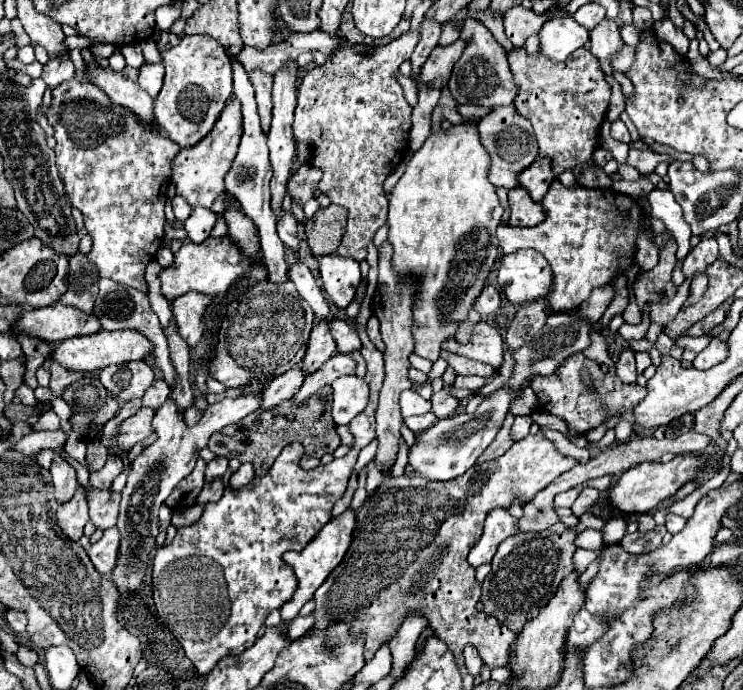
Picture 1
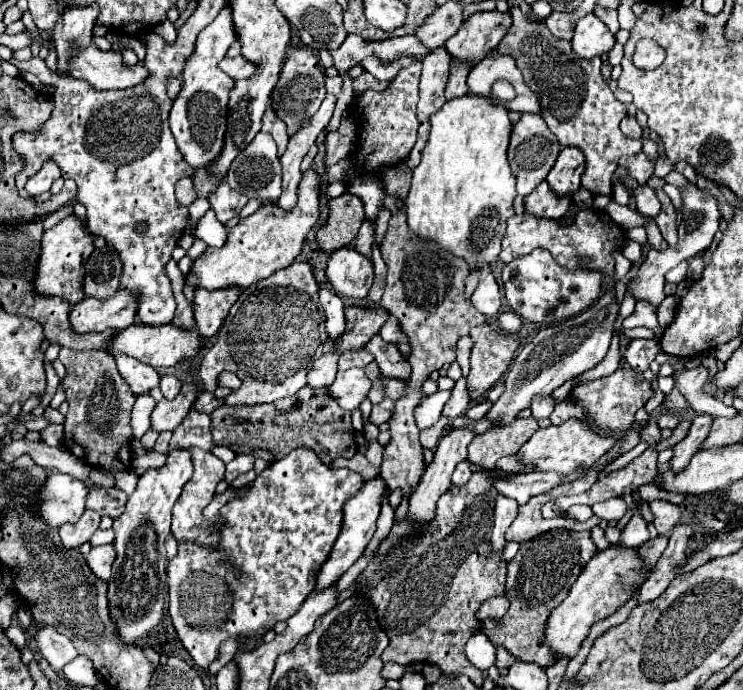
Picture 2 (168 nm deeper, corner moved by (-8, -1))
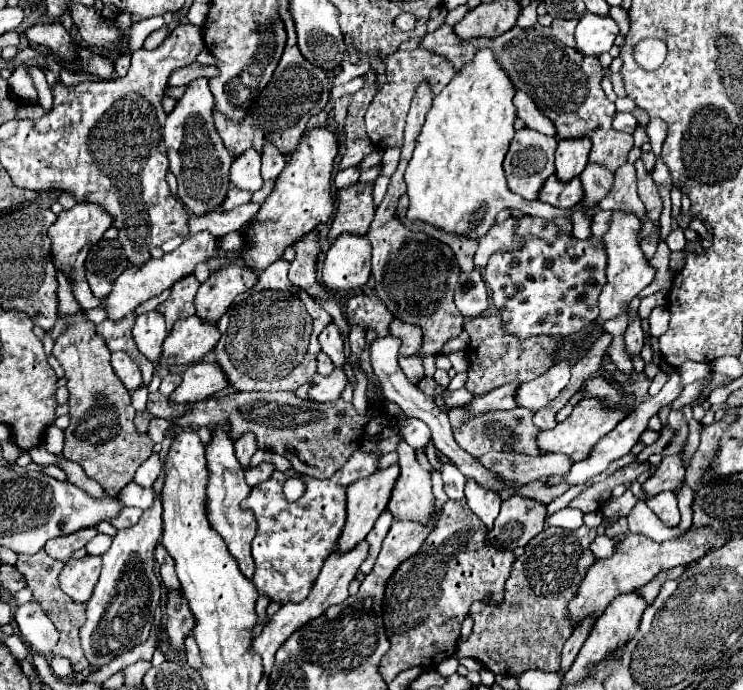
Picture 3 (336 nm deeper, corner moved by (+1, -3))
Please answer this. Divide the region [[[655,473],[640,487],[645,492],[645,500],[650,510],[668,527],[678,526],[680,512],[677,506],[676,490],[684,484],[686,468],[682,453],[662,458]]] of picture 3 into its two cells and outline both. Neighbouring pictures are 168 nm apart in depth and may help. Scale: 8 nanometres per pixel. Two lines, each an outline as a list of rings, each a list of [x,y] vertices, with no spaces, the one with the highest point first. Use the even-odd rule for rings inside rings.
[[[682,453],[664,455],[662,459],[656,466],[655,473],[643,485],[640,485],[645,492],[644,502],[667,490],[676,492],[684,484],[686,468]]]
[[[667,490],[645,502],[650,510],[653,510],[655,515],[659,517],[661,523],[668,527],[678,526],[680,522],[680,512],[675,493],[676,492]]]

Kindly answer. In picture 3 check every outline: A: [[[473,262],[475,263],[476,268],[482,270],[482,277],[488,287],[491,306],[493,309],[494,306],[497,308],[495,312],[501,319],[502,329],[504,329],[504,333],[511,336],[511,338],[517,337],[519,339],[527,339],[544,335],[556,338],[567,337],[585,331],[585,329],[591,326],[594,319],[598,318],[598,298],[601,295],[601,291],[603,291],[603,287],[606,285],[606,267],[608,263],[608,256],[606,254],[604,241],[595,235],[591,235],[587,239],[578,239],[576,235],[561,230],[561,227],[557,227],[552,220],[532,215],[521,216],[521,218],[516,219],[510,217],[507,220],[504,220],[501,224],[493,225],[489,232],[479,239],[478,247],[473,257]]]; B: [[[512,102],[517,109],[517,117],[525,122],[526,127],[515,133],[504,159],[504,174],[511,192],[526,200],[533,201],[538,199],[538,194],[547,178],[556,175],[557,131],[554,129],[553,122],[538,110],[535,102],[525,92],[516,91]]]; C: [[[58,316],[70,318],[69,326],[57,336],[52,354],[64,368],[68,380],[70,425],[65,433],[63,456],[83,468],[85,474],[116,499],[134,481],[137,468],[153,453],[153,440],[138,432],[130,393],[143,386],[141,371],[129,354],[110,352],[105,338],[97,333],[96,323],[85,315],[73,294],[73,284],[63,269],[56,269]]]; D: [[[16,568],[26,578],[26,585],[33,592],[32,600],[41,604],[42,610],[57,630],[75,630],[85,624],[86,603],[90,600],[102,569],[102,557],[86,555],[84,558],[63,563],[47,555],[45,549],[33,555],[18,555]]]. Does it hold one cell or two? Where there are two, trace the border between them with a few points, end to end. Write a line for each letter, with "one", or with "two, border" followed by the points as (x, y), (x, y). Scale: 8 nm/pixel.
A: two, border (516, 219), (515, 234), (521, 240), (521, 246), (511, 251), (493, 253), (482, 270)
B: two, border (526, 127), (541, 132), (555, 137)
C: two, border (111, 353), (109, 361), (112, 370), (130, 392)
D: two, border (64, 563), (57, 577), (58, 585), (74, 601), (85, 604)

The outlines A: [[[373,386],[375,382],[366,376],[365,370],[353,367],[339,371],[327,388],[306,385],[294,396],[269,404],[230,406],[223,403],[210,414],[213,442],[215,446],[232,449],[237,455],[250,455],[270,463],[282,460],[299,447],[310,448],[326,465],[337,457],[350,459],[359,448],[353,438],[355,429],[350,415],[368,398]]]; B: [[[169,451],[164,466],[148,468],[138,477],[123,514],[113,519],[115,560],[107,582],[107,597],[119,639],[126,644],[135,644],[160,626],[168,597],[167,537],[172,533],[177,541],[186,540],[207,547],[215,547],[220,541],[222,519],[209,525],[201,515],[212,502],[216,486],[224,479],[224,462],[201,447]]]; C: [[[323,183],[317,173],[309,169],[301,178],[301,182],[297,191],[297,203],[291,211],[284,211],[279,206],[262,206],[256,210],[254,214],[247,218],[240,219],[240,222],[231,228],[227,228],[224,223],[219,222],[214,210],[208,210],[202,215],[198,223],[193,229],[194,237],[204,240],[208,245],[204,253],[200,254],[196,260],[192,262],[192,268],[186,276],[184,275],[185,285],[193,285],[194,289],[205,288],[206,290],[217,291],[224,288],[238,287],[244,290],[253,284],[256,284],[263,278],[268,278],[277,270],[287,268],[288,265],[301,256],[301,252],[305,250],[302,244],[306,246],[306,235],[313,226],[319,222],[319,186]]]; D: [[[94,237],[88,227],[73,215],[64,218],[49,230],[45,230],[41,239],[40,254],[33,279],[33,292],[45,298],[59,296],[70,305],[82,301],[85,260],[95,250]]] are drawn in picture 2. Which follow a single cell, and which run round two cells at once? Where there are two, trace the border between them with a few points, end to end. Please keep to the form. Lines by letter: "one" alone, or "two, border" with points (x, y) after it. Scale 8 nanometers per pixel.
A: two, border (327, 388), (327, 393), (341, 407), (351, 412)
B: two, border (189, 448), (192, 474), (171, 509), (171, 532)
C: two, border (227, 228), (227, 235), (222, 245), (208, 247)
D: one

